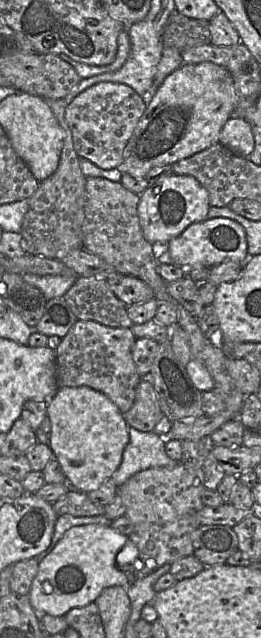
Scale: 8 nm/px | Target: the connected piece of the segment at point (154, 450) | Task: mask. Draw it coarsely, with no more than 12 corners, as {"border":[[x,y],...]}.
{"border":[[129,427],[122,462],[111,476],[117,488],[140,471],[179,464],[165,438]]}

